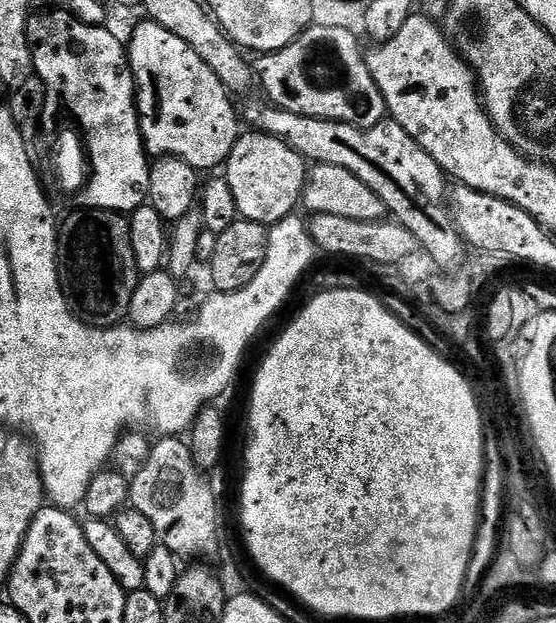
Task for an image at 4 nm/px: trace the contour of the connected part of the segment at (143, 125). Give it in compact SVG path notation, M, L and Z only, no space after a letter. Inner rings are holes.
M142 21L131 35L131 43L126 44L127 59L131 62L131 72L135 78L135 106L139 108L139 128L143 134L143 146L151 157L170 157L185 161L196 171L206 173L214 167L222 168L233 145L237 145L241 134L241 115L231 102L233 96L227 86L181 41L173 37L169 29L150 21Z

